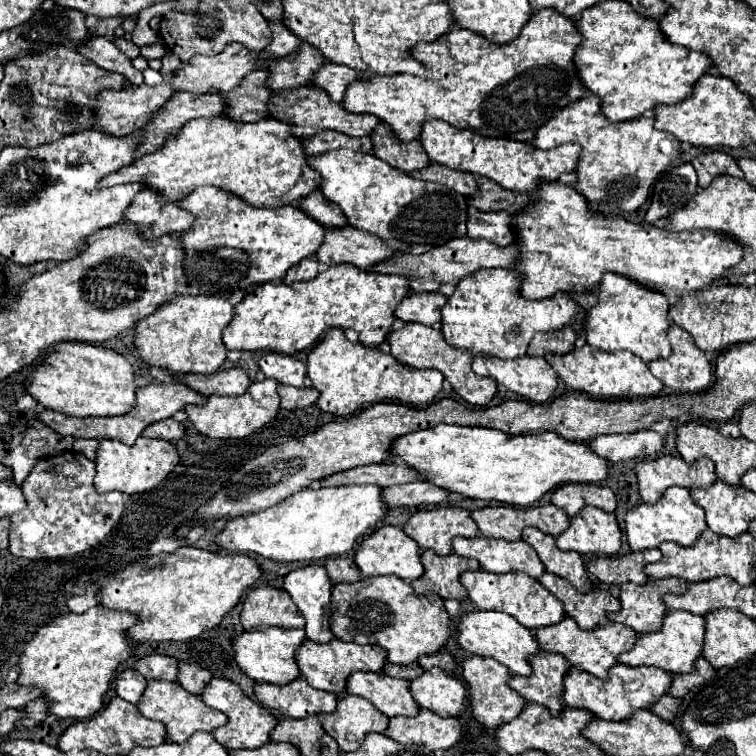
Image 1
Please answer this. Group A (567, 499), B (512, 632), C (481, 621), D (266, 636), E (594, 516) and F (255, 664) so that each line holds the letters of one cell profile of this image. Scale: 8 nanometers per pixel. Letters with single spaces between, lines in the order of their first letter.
A
B C
D F
E

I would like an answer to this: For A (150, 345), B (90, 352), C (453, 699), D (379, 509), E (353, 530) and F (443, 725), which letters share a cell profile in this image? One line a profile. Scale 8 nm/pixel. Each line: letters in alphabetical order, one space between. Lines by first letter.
A
B
C
D E
F

